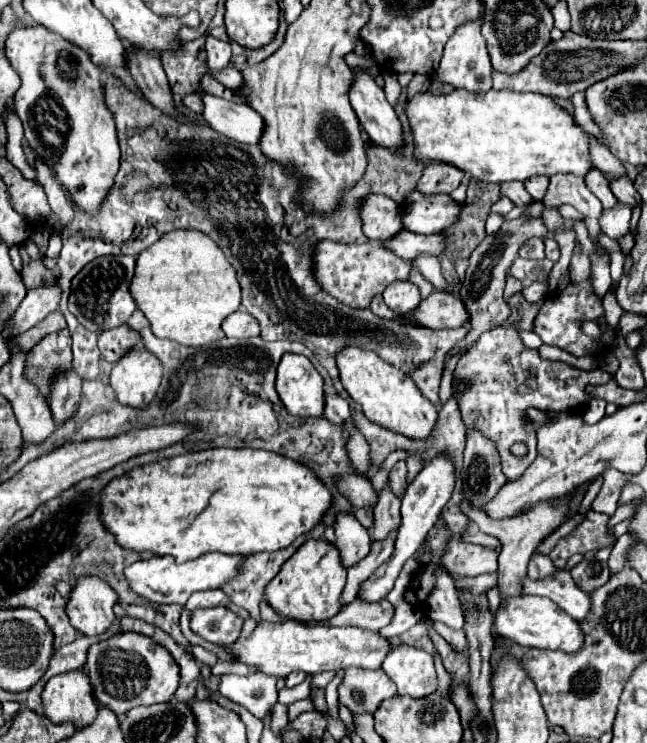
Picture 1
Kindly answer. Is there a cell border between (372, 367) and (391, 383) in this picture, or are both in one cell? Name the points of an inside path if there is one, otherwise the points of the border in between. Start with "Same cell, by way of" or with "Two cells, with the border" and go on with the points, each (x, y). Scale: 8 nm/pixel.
Same cell, by way of (378, 380)

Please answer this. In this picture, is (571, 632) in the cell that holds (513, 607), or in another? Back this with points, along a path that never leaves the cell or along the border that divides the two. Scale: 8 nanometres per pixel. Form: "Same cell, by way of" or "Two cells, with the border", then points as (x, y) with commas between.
Same cell, by way of (537, 628)

